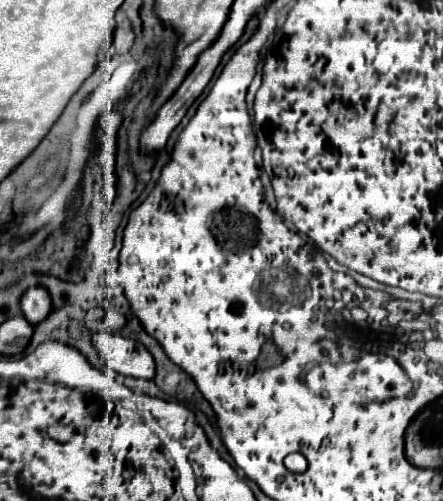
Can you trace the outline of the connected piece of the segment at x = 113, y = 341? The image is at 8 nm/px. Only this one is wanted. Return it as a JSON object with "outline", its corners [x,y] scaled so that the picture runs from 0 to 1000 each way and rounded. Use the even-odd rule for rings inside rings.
{"outline":[[[217,663],[208,671],[208,683],[221,707],[235,715],[235,723],[266,747],[325,758],[348,754],[343,711],[321,687],[253,663]]]}

